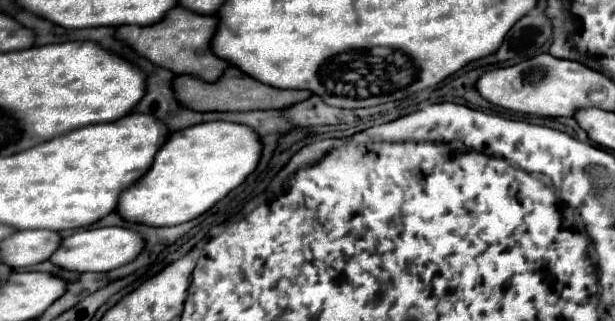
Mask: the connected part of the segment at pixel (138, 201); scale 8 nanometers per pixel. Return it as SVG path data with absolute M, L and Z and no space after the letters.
M204 122L172 132L158 150L148 174L132 190L124 190L118 214L130 222L148 226L176 226L194 220L226 198L256 170L262 148L258 132L234 122Z

